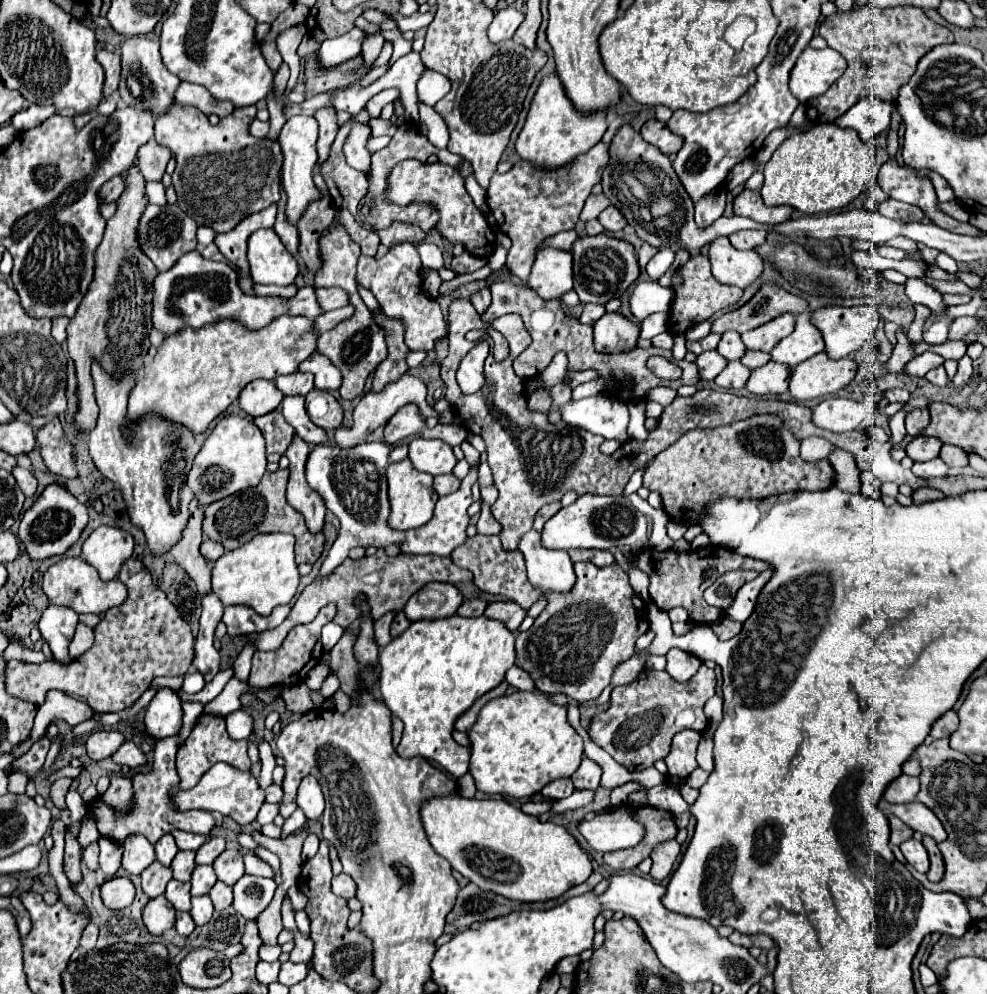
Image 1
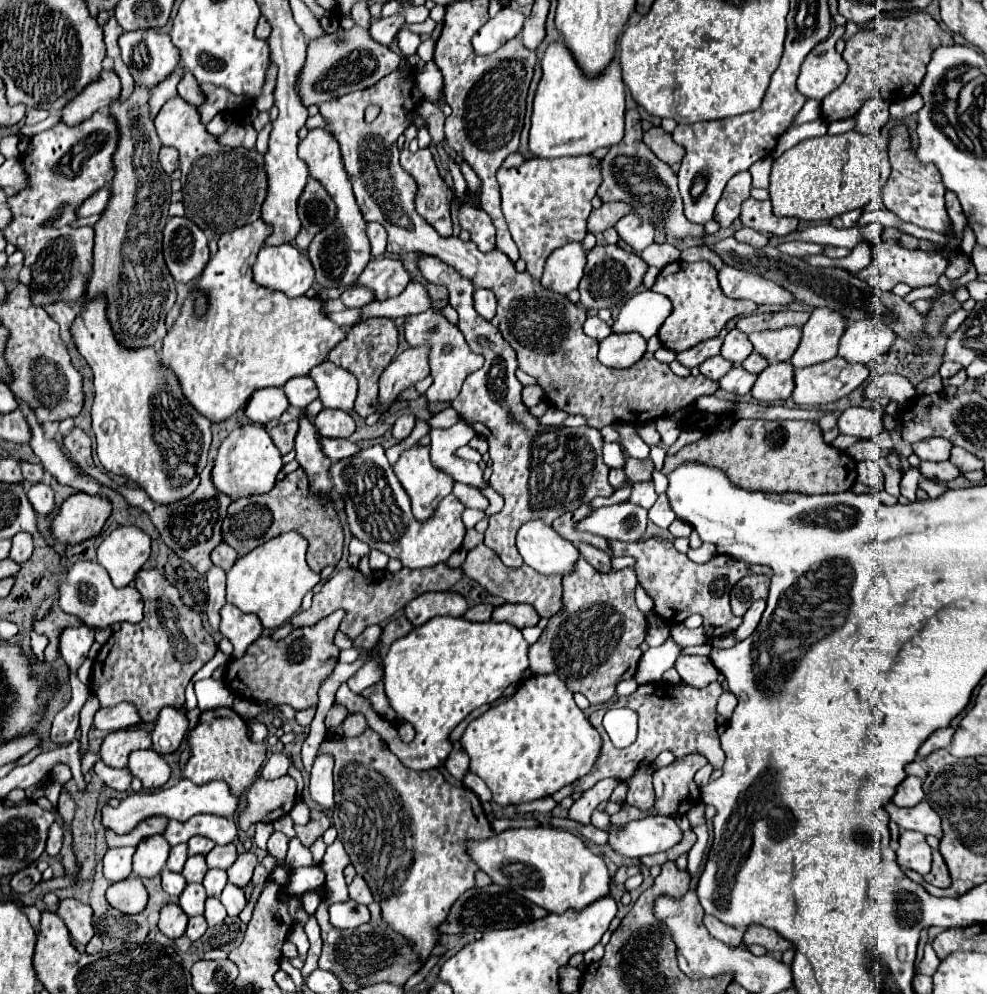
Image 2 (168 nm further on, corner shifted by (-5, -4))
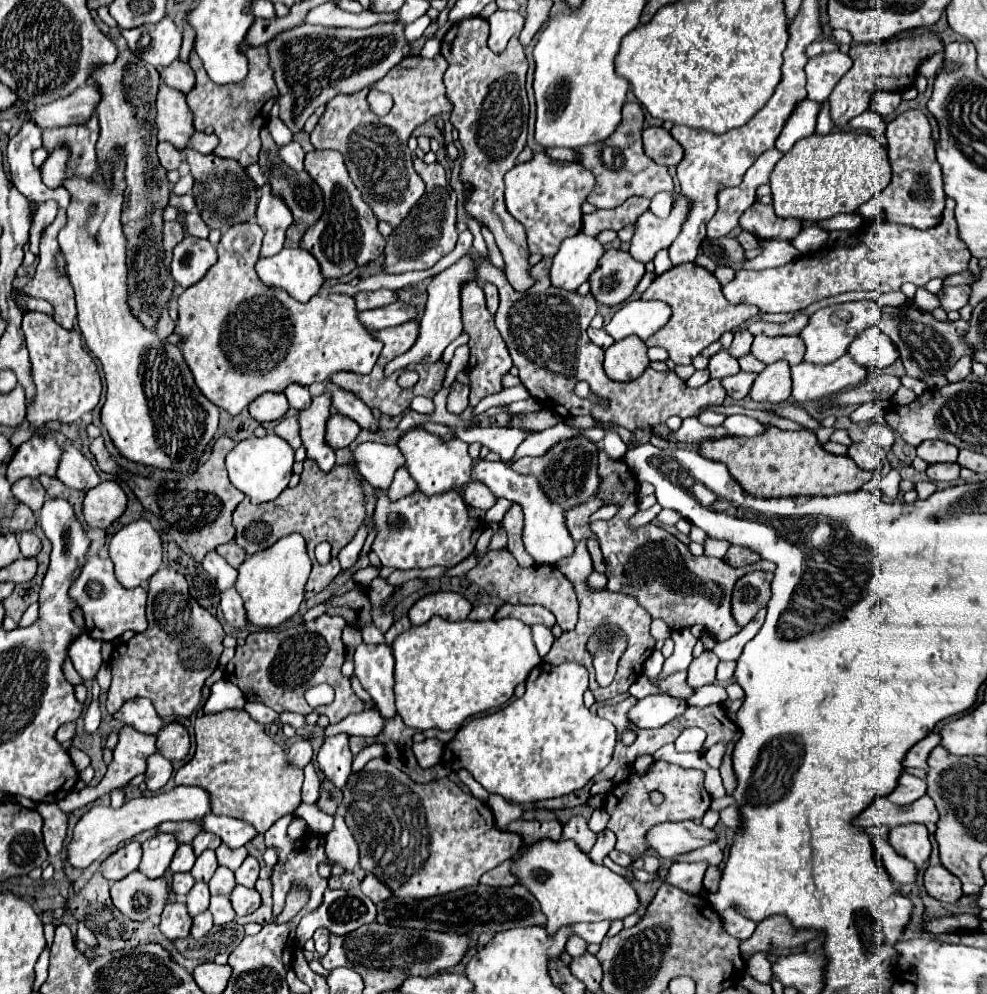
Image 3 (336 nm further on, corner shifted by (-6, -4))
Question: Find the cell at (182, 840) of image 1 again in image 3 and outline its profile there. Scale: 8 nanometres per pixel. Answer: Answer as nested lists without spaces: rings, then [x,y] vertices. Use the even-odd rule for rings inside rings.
[[[199,833],[191,845],[193,845],[195,855],[201,855],[205,849],[217,849],[221,845],[221,841],[213,833]]]

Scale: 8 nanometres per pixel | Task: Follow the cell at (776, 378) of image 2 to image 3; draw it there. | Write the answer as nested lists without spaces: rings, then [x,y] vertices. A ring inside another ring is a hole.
[[[777,361],[767,365],[755,379],[749,397],[753,401],[767,401],[767,403],[781,403],[787,401],[791,395],[791,373],[787,361]]]

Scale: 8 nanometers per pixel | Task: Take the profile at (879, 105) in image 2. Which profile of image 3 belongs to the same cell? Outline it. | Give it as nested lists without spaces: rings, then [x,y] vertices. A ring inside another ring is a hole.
[[[877,91],[871,97],[871,109],[875,113],[879,113],[881,117],[887,117],[889,113],[893,113],[897,109],[897,105],[901,103],[901,95],[899,93],[889,93],[889,91]]]

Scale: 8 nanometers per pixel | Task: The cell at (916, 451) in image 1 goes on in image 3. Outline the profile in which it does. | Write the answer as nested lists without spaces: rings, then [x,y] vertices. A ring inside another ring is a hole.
[[[923,441],[917,447],[917,455],[929,465],[931,463],[953,463],[957,461],[957,453],[959,449],[955,449],[955,445],[949,445],[943,441]]]

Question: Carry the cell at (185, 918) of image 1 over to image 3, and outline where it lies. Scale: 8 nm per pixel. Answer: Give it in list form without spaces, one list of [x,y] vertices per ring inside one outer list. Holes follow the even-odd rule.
[[[205,911],[205,913],[197,915],[197,917],[193,917],[191,937],[195,937],[195,939],[201,939],[201,937],[205,937],[205,935],[209,933],[209,929],[211,929],[211,927],[213,927],[213,919],[211,919],[211,913],[209,913],[209,911]]]

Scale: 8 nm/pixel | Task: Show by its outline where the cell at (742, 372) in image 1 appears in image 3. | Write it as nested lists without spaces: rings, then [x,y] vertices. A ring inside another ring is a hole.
[[[739,371],[737,375],[731,375],[731,377],[721,379],[721,383],[723,383],[723,387],[725,387],[725,391],[727,391],[729,397],[733,397],[733,399],[743,399],[745,395],[749,395],[755,377],[757,377],[757,373]]]

